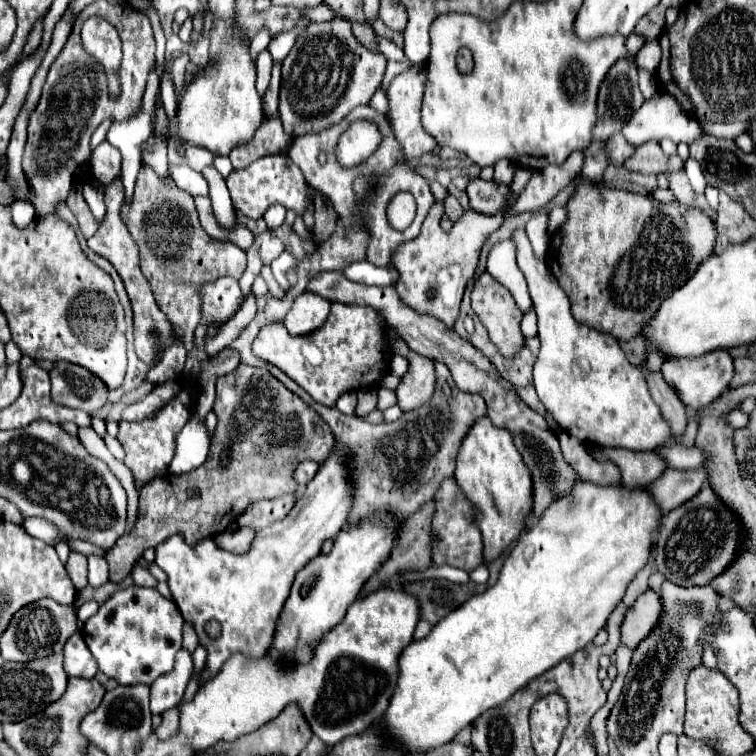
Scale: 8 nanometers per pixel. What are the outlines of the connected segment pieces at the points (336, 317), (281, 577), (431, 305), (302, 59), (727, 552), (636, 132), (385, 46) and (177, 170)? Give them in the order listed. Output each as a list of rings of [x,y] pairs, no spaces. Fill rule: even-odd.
[[[343,302],[333,304],[333,314],[329,314],[327,322],[317,328],[313,334],[303,334],[303,336],[291,336],[283,324],[271,324],[261,328],[257,334],[253,346],[253,354],[279,370],[283,370],[291,380],[295,380],[307,394],[315,398],[315,402],[321,402],[325,406],[335,406],[337,398],[343,392],[359,390],[359,388],[375,388],[377,380],[381,380],[383,366],[389,362],[387,354],[387,338],[383,332],[383,324],[371,306],[349,306]]]
[[[331,454],[329,460],[321,464],[315,478],[305,486],[305,492],[299,496],[291,512],[283,520],[259,530],[247,552],[233,554],[221,550],[211,538],[199,540],[195,546],[187,546],[181,534],[155,546],[155,562],[167,574],[167,584],[175,604],[179,606],[185,622],[195,628],[199,644],[207,648],[199,686],[213,678],[235,652],[251,660],[267,654],[275,622],[289,596],[295,574],[311,562],[311,558],[321,554],[321,546],[327,538],[335,538],[335,534],[339,534],[349,506],[351,486],[347,480],[347,468],[339,462],[339,454]],[[209,620],[221,622],[221,636],[217,640],[211,640],[203,630]]]
[[[435,202],[421,226],[419,236],[409,242],[403,242],[397,248],[393,256],[393,262],[399,270],[399,282],[395,290],[399,298],[403,298],[403,302],[407,302],[411,308],[419,310],[419,314],[431,314],[433,318],[439,318],[453,330],[455,320],[459,318],[459,304],[463,298],[463,290],[469,278],[475,274],[481,246],[485,238],[503,224],[503,212],[495,216],[485,216],[467,210],[463,218],[459,218],[453,224],[451,232],[441,230],[439,226],[441,216],[443,216],[443,202]]]
[[[347,18],[309,22],[281,64],[279,116],[285,132],[297,138],[339,124],[355,106],[369,102],[381,86],[383,72],[385,58],[359,44]]]
[[[703,486],[695,498],[663,516],[657,534],[657,570],[679,586],[709,584],[715,574],[721,574],[731,564],[733,554],[739,548],[737,534],[741,534],[741,530],[737,526],[739,524],[735,524],[735,518],[725,504],[709,486]]]
[[[655,94],[653,98],[645,100],[645,104],[633,114],[631,122],[627,122],[627,126],[623,126],[623,136],[625,136],[625,140],[631,146],[639,148],[641,144],[645,144],[649,140],[657,140],[659,142],[663,138],[669,138],[669,140],[673,140],[677,144],[679,142],[691,144],[691,142],[707,136],[707,132],[703,130],[703,126],[695,118],[691,118],[691,116],[681,112],[681,108],[677,106],[673,96],[669,96],[669,94]]]
[[[377,38],[379,40],[379,50],[383,52],[383,56],[387,58],[387,60],[397,60],[397,62],[403,62],[405,60],[405,54],[403,54],[403,50],[399,48],[399,46],[395,46],[391,40],[387,40],[387,38]]]
[[[169,166],[169,174],[175,180],[175,184],[181,190],[189,192],[191,196],[207,196],[209,192],[207,180],[199,172],[191,170],[189,166]]]

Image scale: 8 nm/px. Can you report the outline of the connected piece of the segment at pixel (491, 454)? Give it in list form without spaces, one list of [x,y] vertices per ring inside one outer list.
[[[477,418],[461,442],[455,480],[479,510],[477,522],[483,532],[485,562],[491,562],[521,534],[531,514],[531,476],[511,434],[505,428],[493,426],[489,418]]]

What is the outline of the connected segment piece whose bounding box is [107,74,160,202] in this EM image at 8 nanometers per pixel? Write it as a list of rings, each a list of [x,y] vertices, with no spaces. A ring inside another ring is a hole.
[[[149,74],[147,90],[145,90],[145,96],[143,96],[143,108],[141,108],[139,116],[123,120],[123,122],[113,122],[109,132],[107,132],[107,142],[111,142],[121,152],[123,164],[127,164],[127,168],[121,168],[126,202],[132,200],[137,172],[141,168],[139,148],[153,132],[151,130],[151,114],[153,114],[153,100],[156,98],[159,86],[158,75]]]

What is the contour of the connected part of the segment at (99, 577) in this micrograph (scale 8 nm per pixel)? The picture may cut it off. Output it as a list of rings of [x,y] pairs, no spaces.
[[[97,554],[89,556],[89,584],[91,586],[101,586],[107,582],[107,562],[105,558],[99,558]]]

